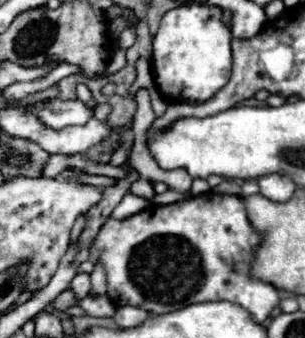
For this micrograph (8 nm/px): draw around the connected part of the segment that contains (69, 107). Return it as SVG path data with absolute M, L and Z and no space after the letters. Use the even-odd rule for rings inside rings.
M51 99L51 105L47 109L35 105L29 107L31 111L37 111L37 117L43 123L49 123L49 127L67 127L67 125L81 125L87 123L87 119L93 115L93 109L87 109L81 101L59 101Z

